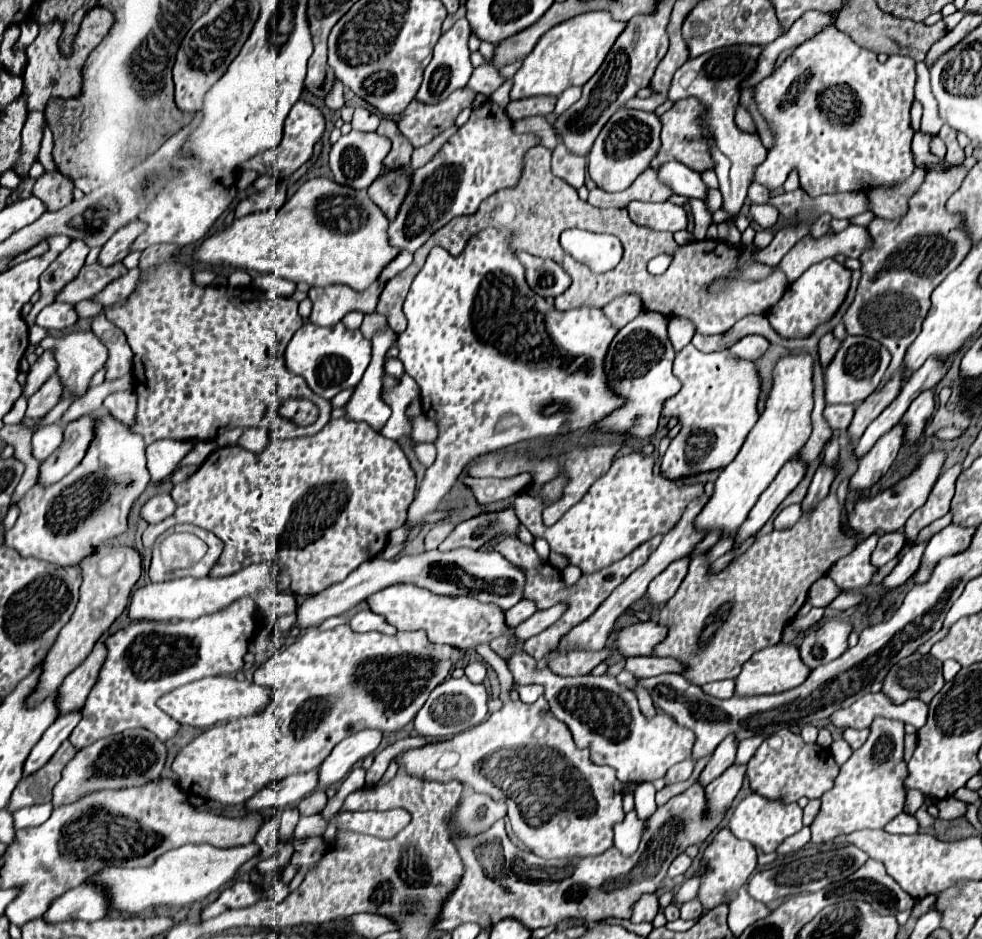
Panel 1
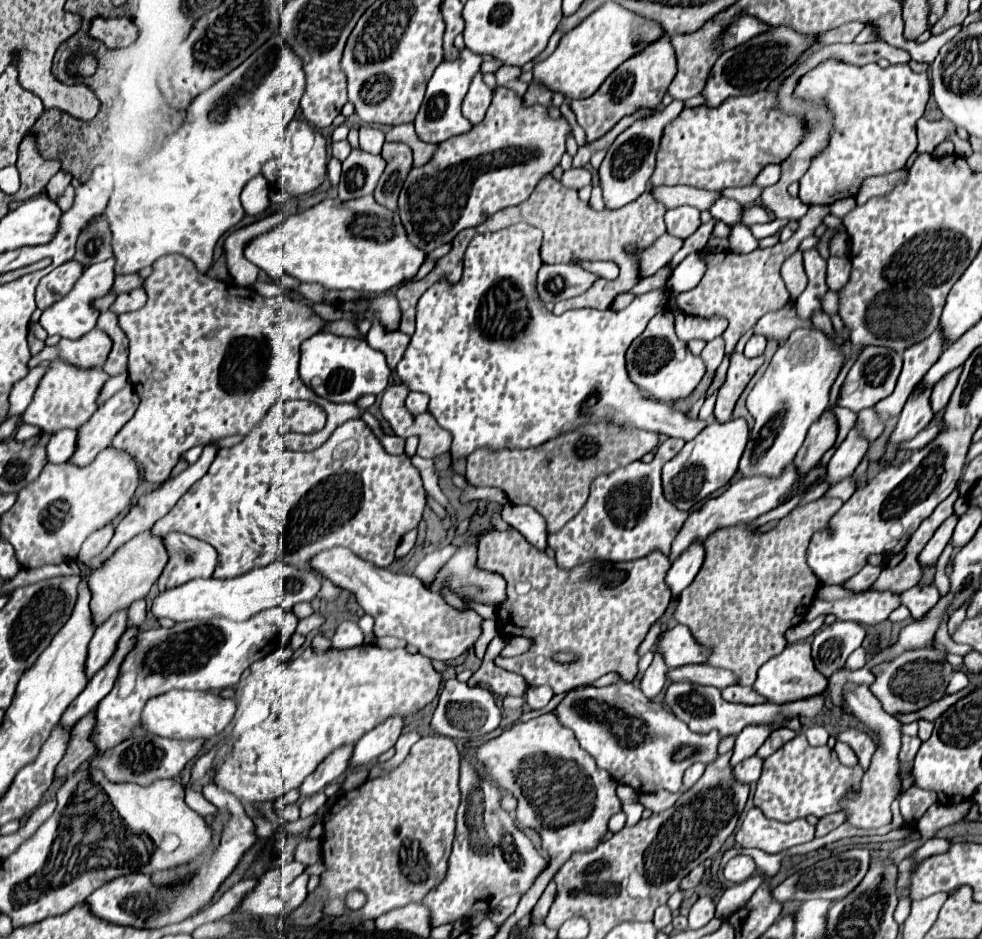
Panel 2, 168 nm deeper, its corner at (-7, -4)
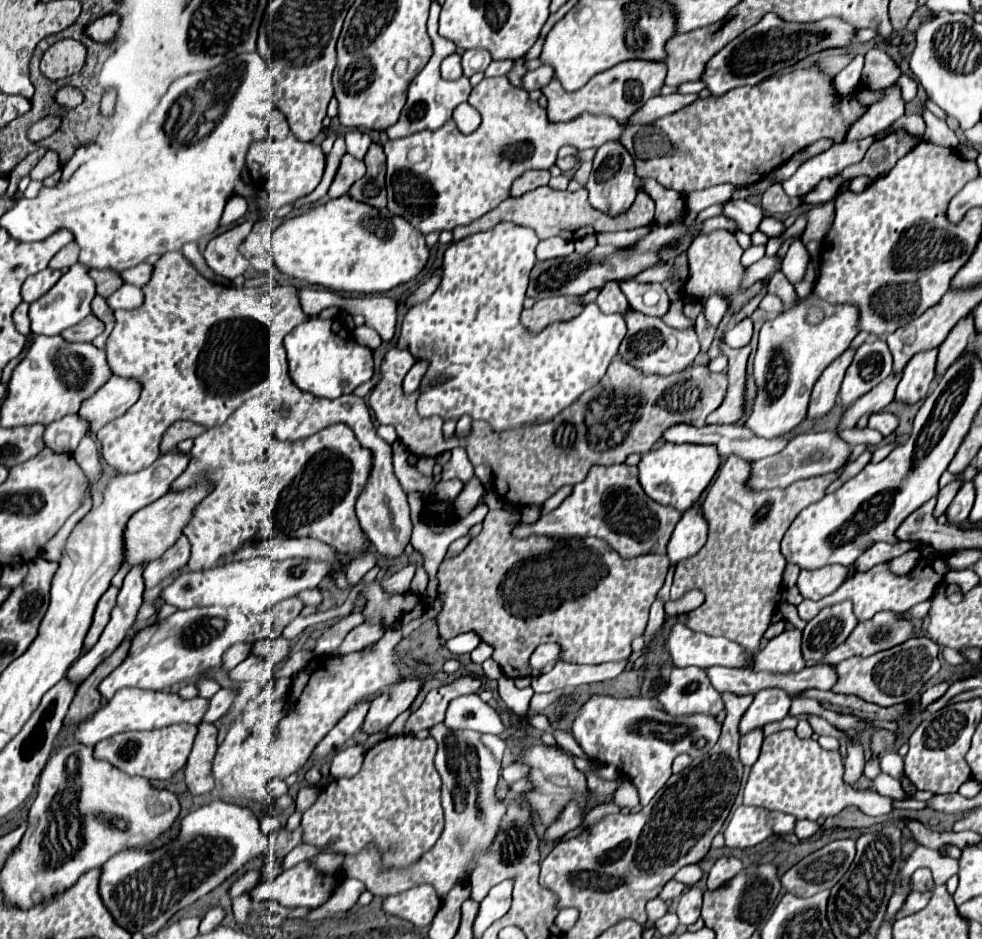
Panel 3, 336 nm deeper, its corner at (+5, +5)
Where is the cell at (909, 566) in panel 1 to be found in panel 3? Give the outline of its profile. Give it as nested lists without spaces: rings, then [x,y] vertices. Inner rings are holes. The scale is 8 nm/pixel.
[[[954,480],[954,482],[950,482],[948,486],[944,486],[940,492],[938,492],[938,504],[936,504],[936,516],[940,516],[940,514],[944,514],[946,512],[946,508],[950,506],[950,502],[952,502],[952,498],[956,496],[956,492],[960,490],[960,486],[962,486],[962,482],[960,480]]]

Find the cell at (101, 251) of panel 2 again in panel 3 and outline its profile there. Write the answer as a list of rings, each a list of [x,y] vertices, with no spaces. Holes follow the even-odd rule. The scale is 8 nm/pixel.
[[[70,242],[68,246],[64,246],[52,260],[50,260],[50,268],[52,270],[66,270],[66,268],[70,268],[72,264],[76,264],[78,262],[78,248],[76,248],[76,244],[74,242]]]

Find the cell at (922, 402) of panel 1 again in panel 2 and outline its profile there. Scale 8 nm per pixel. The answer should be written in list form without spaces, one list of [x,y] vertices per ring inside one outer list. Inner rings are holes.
[[[960,369],[956,371],[950,371],[940,383],[936,383],[936,387],[932,389],[932,395],[930,395],[930,405],[932,405],[932,411],[938,413],[940,409],[944,409],[952,397],[952,391],[958,383],[958,377],[960,377]]]

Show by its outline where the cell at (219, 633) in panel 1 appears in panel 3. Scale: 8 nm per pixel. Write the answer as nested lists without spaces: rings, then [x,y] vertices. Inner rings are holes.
[[[294,596],[294,598],[286,598],[284,602],[278,602],[272,610],[266,610],[262,614],[242,612],[240,608],[224,608],[224,606],[178,610],[170,618],[158,620],[156,624],[136,632],[128,658],[102,680],[98,690],[104,698],[112,698],[120,688],[160,690],[176,682],[202,676],[208,670],[222,666],[222,654],[230,646],[238,642],[254,644],[256,640],[278,638],[282,630],[302,612],[302,608],[304,602]]]

